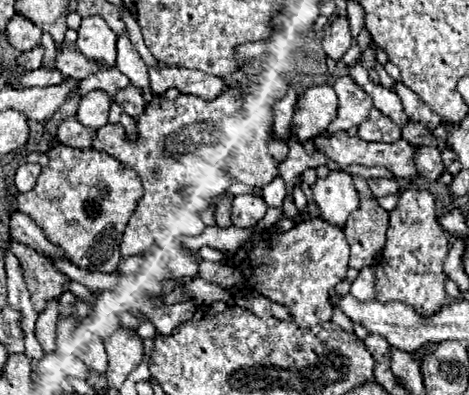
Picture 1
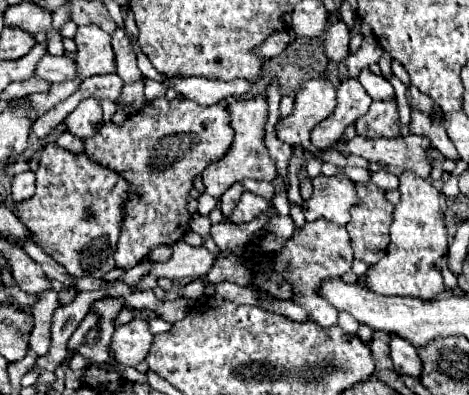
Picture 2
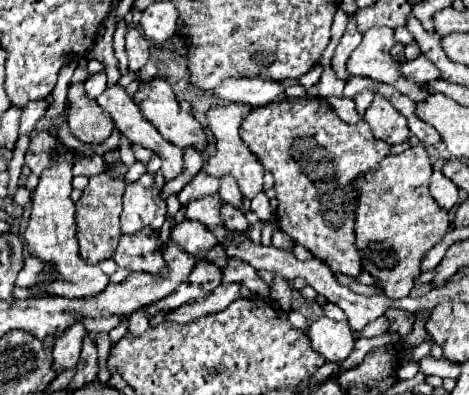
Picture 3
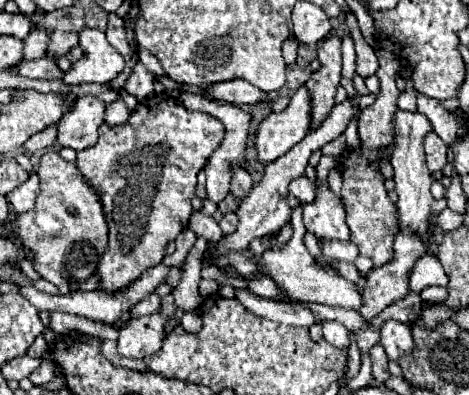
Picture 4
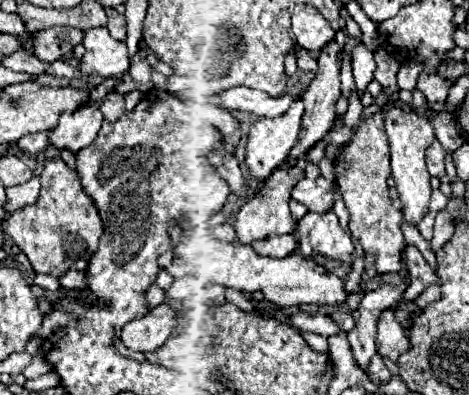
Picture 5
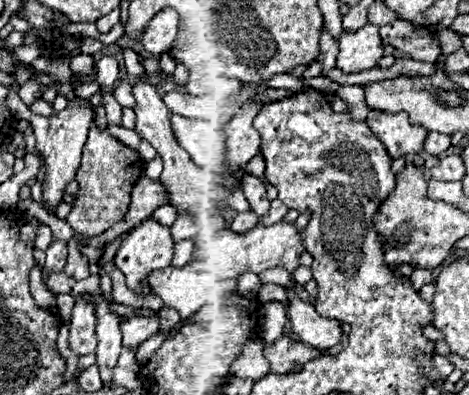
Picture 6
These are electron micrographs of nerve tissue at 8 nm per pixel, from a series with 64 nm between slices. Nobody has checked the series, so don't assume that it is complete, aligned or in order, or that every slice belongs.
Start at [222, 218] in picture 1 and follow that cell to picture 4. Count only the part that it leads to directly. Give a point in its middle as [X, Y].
[241, 185]

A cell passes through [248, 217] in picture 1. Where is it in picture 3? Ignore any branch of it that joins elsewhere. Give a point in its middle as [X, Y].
[235, 219]

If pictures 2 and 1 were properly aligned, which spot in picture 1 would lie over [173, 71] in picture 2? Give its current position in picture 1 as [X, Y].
[176, 66]

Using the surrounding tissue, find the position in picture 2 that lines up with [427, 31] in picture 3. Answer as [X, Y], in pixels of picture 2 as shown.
[41, 31]

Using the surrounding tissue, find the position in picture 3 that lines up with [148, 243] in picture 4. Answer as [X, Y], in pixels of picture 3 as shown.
[320, 243]

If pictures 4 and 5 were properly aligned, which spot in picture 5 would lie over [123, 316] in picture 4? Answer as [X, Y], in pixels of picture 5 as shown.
[123, 311]

